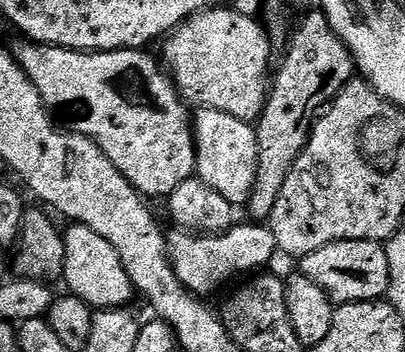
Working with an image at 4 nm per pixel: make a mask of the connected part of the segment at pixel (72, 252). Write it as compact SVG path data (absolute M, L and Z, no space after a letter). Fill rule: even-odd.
M69 224L63 230L66 259L64 260L63 284L68 284L67 292L74 297L81 297L93 310L123 309L134 297L132 280L126 275L126 267L122 267L122 259L118 259L118 251L102 239L90 227Z

